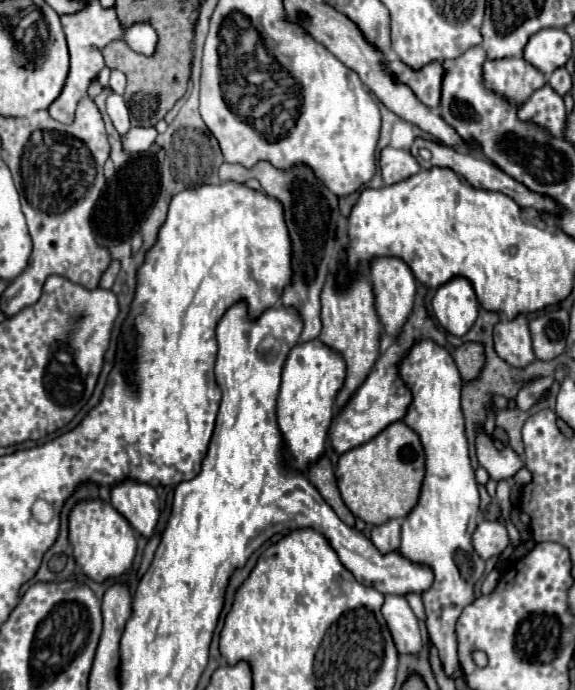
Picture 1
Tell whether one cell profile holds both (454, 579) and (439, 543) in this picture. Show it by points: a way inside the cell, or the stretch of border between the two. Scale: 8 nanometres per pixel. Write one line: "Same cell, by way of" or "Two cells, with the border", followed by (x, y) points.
Same cell, by way of (448, 561)

